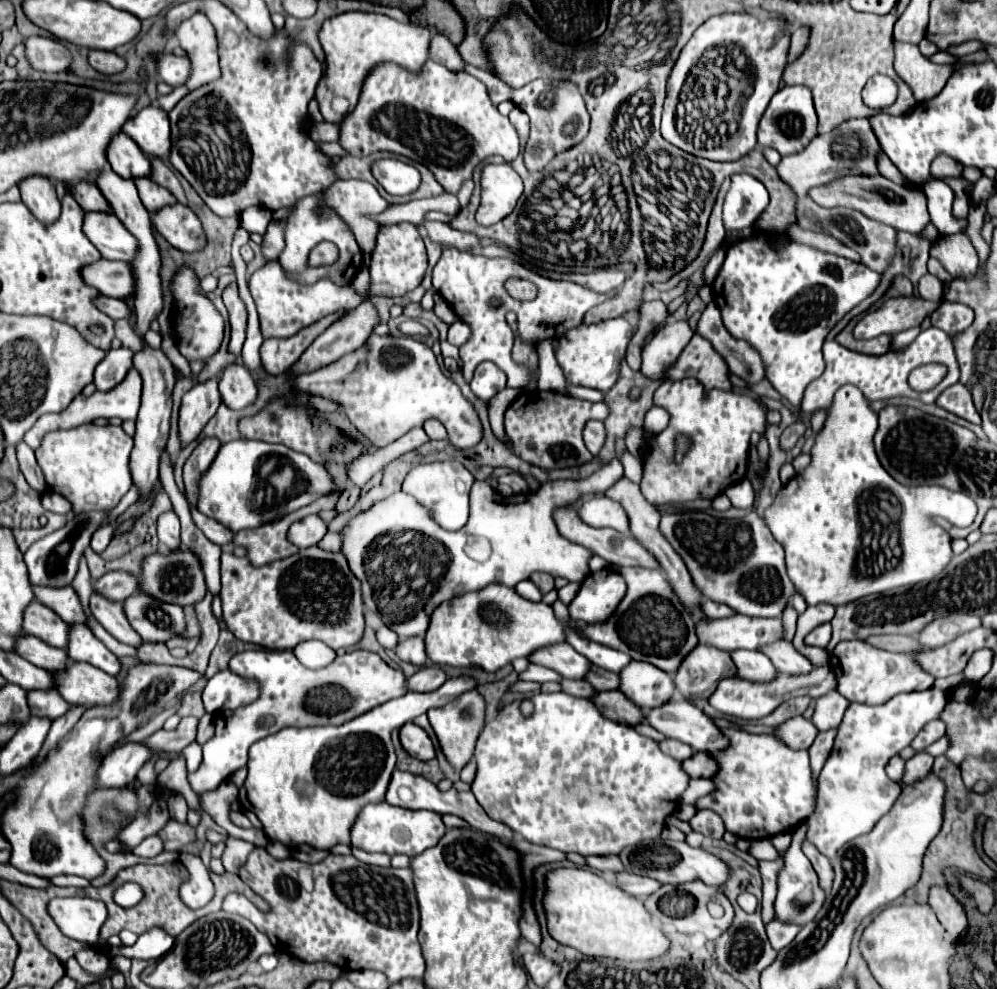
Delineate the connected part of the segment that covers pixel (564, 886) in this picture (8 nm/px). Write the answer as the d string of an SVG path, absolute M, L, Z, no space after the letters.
M557 868L547 874L545 912L549 934L589 958L615 958L645 962L669 952L671 940L645 908L643 900L627 894L617 884L583 868Z

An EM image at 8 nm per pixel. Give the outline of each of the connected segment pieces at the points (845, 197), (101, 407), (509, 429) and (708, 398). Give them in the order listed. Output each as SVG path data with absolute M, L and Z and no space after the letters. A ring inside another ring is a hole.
M853 176L853 178L833 180L825 186L813 188L809 196L813 198L813 202L817 202L823 208L833 208L833 206L855 208L877 222L883 222L897 230L907 230L913 234L921 234L931 224L931 216L927 212L927 198L923 190L913 184L889 182L883 176Z
M131 368L129 374L125 376L125 380L115 386L113 390L101 394L101 392L95 392L93 396L85 398L85 396L77 396L69 408L65 408L61 414L45 414L41 416L35 426L25 434L25 444L33 450L37 450L37 446L41 446L41 440L47 432L55 432L55 430L69 430L69 428L77 428L81 424L87 424L87 422L93 422L97 418L121 418L121 420L135 420L137 418L137 412L139 412L139 404L141 404L141 388L143 388L143 380L141 380L141 374Z
M525 390L505 412L505 432L513 442L513 452L521 456L525 462L545 470L573 468L593 460L593 454L589 454L583 442L583 428L587 420L591 418L605 420L607 416L609 416L609 406L605 402L593 404L557 392Z
M683 378L683 380L667 380L667 382L663 382L663 384L657 388L657 392L654 393L653 401L655 405L661 406L669 412L671 420L669 420L667 428L665 428L661 434L657 434L657 448L651 448L651 446L645 448L641 494L645 496L647 502L651 502L651 504L669 504L669 502L687 502L687 500L695 500L695 498L715 498L715 496L723 494L725 488L729 488L729 486L741 482L741 480L747 476L747 468L749 468L749 448L751 448L751 434L757 432L757 430L761 430L761 432L765 430L765 408L763 408L759 402L755 402L749 394L745 394L745 392L735 392L735 390L715 390L715 388L709 390L709 392L705 394L705 388L703 388L703 384L701 384L699 380L695 380L695 378ZM677 436L687 436L687 440L689 440L689 448L687 448L685 458L683 458L681 464L675 464L675 462L673 462L673 456L675 456L675 452L677 452L677 444L675 444Z

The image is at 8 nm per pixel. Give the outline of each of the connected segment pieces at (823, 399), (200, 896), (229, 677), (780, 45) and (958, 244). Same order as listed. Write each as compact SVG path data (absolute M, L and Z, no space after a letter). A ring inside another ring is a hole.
M931 326L927 330L923 330L907 348L901 348L901 350L891 350L883 356L867 356L867 354L859 354L859 352L853 352L853 350L847 350L843 348L841 344L837 344L835 340L827 340L823 344L823 356L825 356L825 372L813 380L805 394L803 394L803 402L801 402L801 410L803 412L815 412L815 410L829 410L831 404L833 404L833 396L835 392L845 386L845 384L853 384L857 386L863 396L869 400L869 402L875 402L875 400L889 400L889 398L899 398L899 396L907 396L907 398L915 398L915 400L921 400L923 404L935 404L939 394L957 384L959 382L959 364L957 364L957 358L955 358L955 352L953 352L953 342L949 340L949 336ZM929 362L939 362L939 364L945 364L949 368L949 374L945 376L945 380L941 384L937 384L933 390L929 392L915 392L909 388L907 384L907 376L913 368L917 366L923 366L923 364L929 364Z
M181 852L179 860L189 870L189 880L181 884L179 896L181 896L183 904L189 906L189 908L193 908L193 910L203 908L205 904L211 902L211 898L215 894L215 888L213 888L213 882L209 878L209 872L203 866L201 858L195 856L195 854Z
M231 670L217 672L203 690L203 705L209 714L222 709L235 710L253 698L257 698L257 684L241 680Z
M719 14L719 16L711 16L705 24L701 24L695 34L691 36L691 40L685 44L681 58L677 60L673 74L669 76L669 90L667 90L667 98L665 98L665 108L663 108L663 120L661 120L661 136L671 142L673 146L681 148L683 152L689 152L693 156L699 158L707 158L707 160L717 160L717 162L731 162L731 160L739 160L745 154L749 154L755 144L757 144L757 126L759 120L769 104L769 100L773 98L773 94L779 90L779 80L783 74L783 68L787 64L787 50L789 50L789 34L783 30L783 20L781 18L771 18L767 22L757 20L751 14ZM715 46L739 46L747 58L747 74L741 78L741 84L735 84L735 96L743 98L743 92L747 90L749 84L753 84L747 92L747 96L737 102L737 106L733 110L729 110L729 114L733 114L733 118L729 120L729 114L717 114L711 120L705 120L703 124L697 124L697 132L689 132L689 134L681 134L677 130L677 104L679 104L679 94L681 88L691 72L691 68L701 60L701 56Z
M963 232L943 236L941 240L933 242L931 256L937 258L953 278L969 280L977 274L979 258L975 248L969 246L969 238Z

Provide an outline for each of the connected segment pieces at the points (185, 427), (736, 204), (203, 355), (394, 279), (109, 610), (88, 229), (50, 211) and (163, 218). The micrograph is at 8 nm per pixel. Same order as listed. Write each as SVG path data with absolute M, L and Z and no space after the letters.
M221 372L211 380L207 380L205 384L193 386L183 396L181 412L179 412L179 434L183 446L193 442L199 436L199 432L205 428L205 424L215 416L221 404L219 380L221 380Z
M749 174L731 176L731 188L723 206L723 222L727 230L741 230L753 226L759 214L767 208L767 204L769 194L757 178Z
M189 268L177 270L177 282L173 282L173 286L177 286L177 314L173 314L175 320L171 320L171 324L177 326L177 330L181 332L181 342L177 342L177 348L189 362L207 360L221 346L223 318L213 308L213 304L205 298L205 294L199 290L199 282L197 282L193 270L189 270Z
M399 222L399 224L393 224L393 226L381 226L379 228L379 234L377 234L377 244L375 244L375 250L371 254L371 264L368 267L369 276L369 298L371 296L405 296L407 292L415 290L423 276L425 276L425 270L427 270L427 252L425 252L425 244L423 244L423 238L419 234L419 230L409 224L409 222Z
M91 594L91 614L119 642L125 642L125 644L135 646L135 648L139 648L143 644L141 636L129 626L123 604L109 602L109 600L101 598L99 594Z
M85 212L85 234L97 246L105 260L133 262L139 252L139 242L115 214Z
M29 176L21 184L21 198L29 206L29 210L43 222L57 220L61 212L59 198L55 194L55 186L45 176Z
M183 204L169 206L169 210L159 210L153 216L153 226L157 226L157 232L181 252L195 254L207 244L201 220Z

